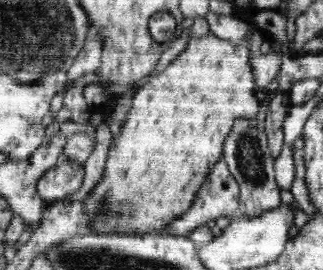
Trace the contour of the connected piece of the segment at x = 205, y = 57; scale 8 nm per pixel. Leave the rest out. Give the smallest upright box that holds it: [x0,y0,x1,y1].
[88,32,260,235]

